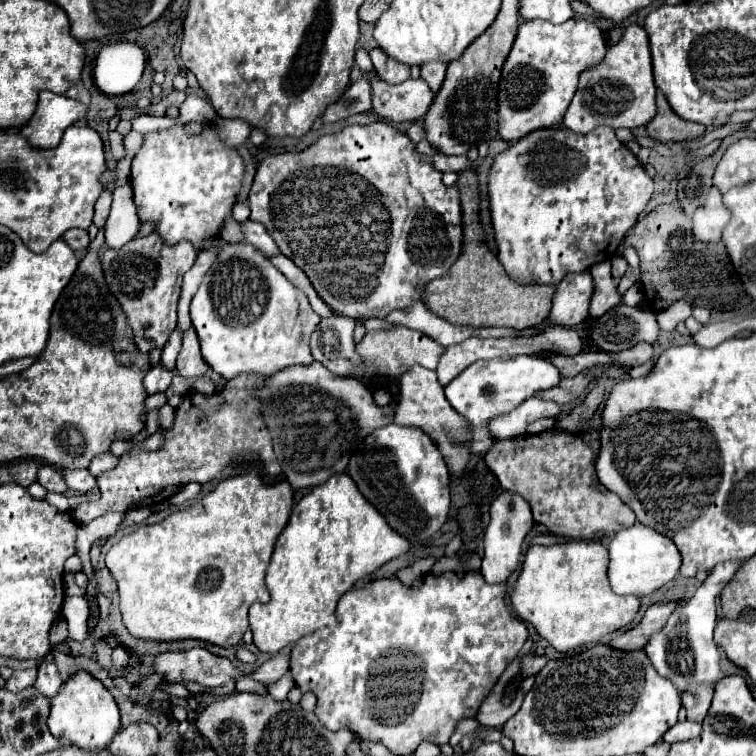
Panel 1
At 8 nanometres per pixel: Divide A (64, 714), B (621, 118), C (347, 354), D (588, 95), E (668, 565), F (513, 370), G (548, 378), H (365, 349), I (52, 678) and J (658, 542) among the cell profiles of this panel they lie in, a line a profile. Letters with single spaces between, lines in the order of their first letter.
A
B D
C
E J
F G
H
I

